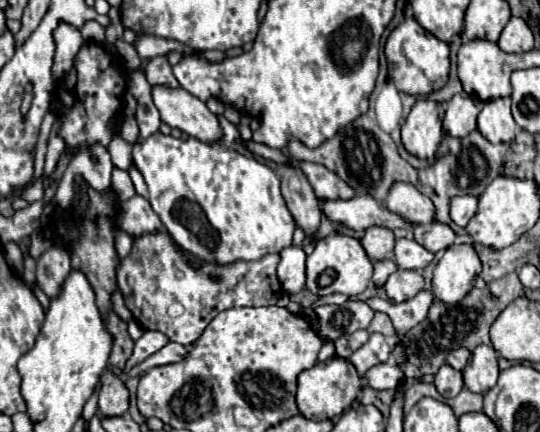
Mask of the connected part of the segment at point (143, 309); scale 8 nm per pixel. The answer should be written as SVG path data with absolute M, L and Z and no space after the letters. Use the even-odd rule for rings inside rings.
M157 231L157 233L145 233L135 237L131 253L121 261L121 267L117 271L117 285L119 291L123 293L127 309L133 313L133 319L143 327L143 329L155 329L161 331L169 337L169 341L181 343L185 347L191 347L203 329L209 325L209 321L231 307L261 307L261 305L275 305L277 299L281 297L281 283L277 279L277 263L279 263L279 253L265 255L259 261L239 261L231 265L217 265L217 263L205 263L201 261L199 267L195 267L197 259L191 253L185 253L169 235L167 231ZM179 305L179 315L171 315L171 307Z

